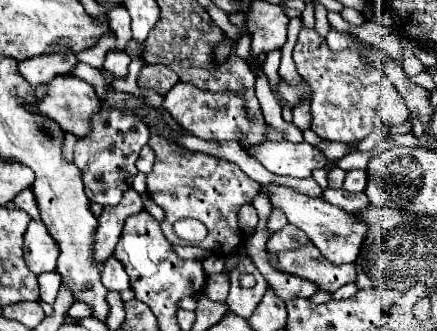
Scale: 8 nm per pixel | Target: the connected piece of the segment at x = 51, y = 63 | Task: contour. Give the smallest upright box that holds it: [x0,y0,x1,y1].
[18,52,76,86]

